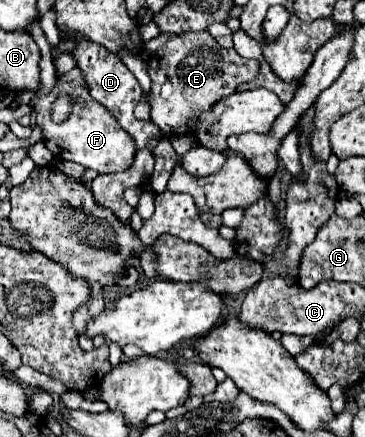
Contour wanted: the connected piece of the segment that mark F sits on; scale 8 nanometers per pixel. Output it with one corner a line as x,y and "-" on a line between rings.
72,68
70,72
66,72
58,82
56,86
62,90
62,92
74,92
74,96
78,96
76,104
74,104
74,110
70,114
70,118
62,124
54,124
50,120
50,104
54,102
56,98
56,92
50,90
50,94
42,96
42,100
36,100
32,104
32,110
36,112
36,126
42,128
42,136
44,136
44,144
46,148
56,156
56,158
62,158
62,160
72,160
72,162
78,162
86,168
92,168
92,170
98,170
102,174
106,172
124,172
130,168
132,160
134,160
134,140
118,126
116,118
106,110
102,108
94,98
90,98
88,90
86,90
86,80
82,78
82,72
78,72
76,68

